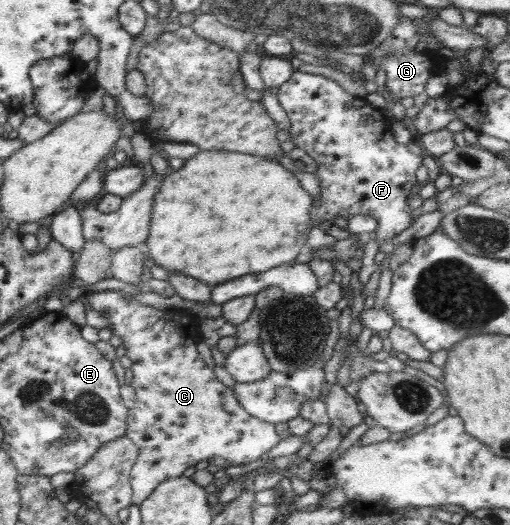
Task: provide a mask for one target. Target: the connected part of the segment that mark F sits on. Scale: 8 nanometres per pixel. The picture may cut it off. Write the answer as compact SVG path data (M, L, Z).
M295 70L295 72L290 76L288 81L285 81L280 87L277 95L278 102L283 106L284 112L288 114L288 118L290 118L290 140L295 144L296 148L300 148L304 150L314 161L316 162L316 178L320 180L320 193L319 200L316 200L311 205L309 219L314 226L320 226L319 223L323 223L323 221L332 221L335 215L341 215L342 217L348 219L353 215L358 213L363 213L364 215L370 215L377 219L377 228L376 232L376 240L380 242L390 242L395 237L400 235L402 231L406 231L408 227L413 224L414 218L410 214L411 209L406 202L408 199L408 195L411 193L410 189L414 185L416 185L416 171L423 163L424 153L422 153L422 149L418 147L416 144L409 143L407 145L403 145L402 143L397 143L396 139L393 135L393 131L391 129L391 124L393 119L389 118L385 115L383 110L376 109L372 105L370 105L364 97L350 95L347 91L344 91L336 81L330 79L324 75L314 75L311 73L304 73L300 70Z

